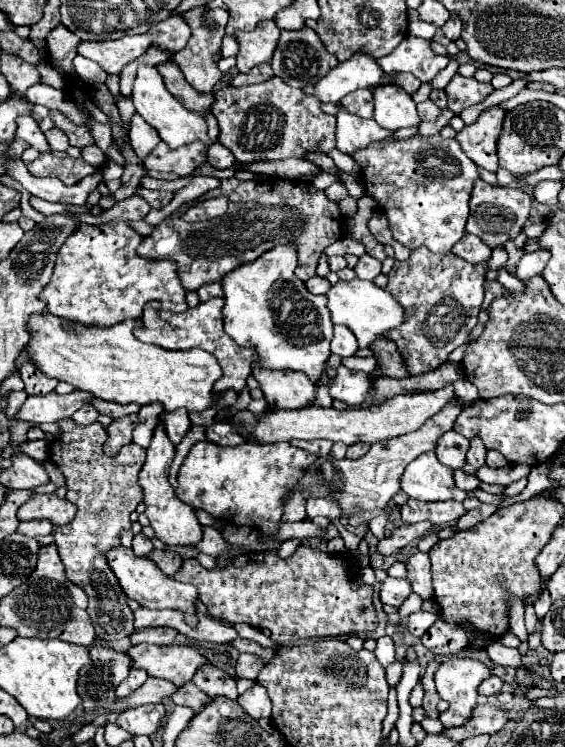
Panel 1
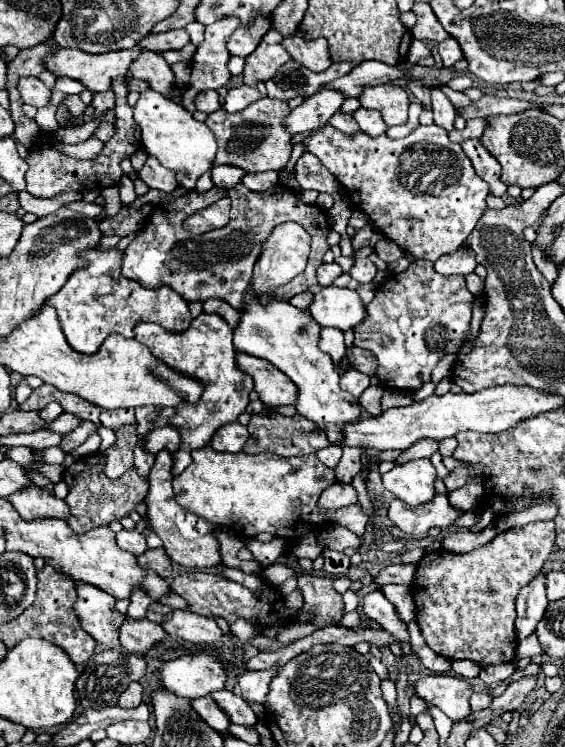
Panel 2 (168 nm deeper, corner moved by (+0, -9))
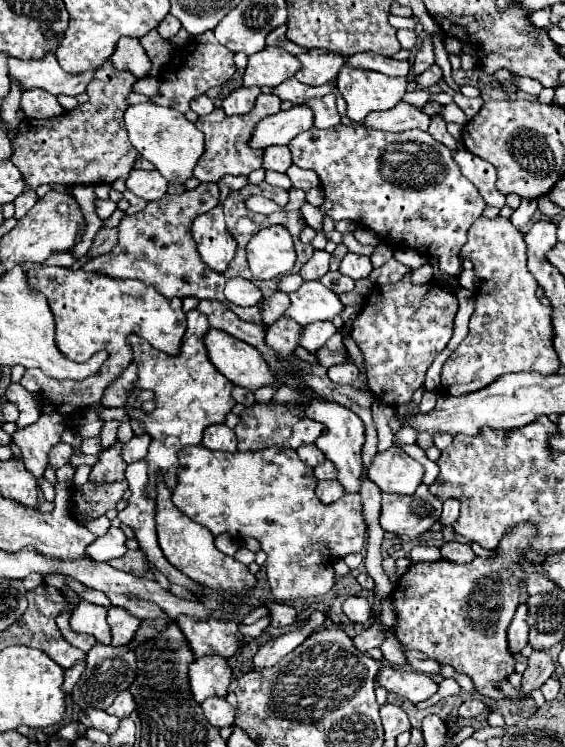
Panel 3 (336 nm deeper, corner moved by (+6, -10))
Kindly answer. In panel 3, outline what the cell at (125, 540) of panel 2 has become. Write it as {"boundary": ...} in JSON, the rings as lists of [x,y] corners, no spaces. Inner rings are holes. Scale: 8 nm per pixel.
{"boundary":[[[109,528],[109,532],[101,538],[97,538],[89,548],[87,548],[87,554],[93,558],[93,560],[99,560],[99,562],[107,562],[111,558],[119,558],[127,552],[127,536],[123,534],[121,528]]]}

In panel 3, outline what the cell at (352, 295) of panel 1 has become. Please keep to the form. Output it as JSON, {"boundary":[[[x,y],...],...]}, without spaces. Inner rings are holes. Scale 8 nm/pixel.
{"boundary":[[[303,282],[303,286],[297,292],[291,292],[289,298],[291,306],[285,316],[293,318],[301,326],[333,320],[343,310],[339,296],[325,288],[321,282]]]}

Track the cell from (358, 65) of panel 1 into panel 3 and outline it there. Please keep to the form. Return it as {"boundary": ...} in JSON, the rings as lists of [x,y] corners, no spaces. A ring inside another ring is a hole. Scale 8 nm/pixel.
{"boundary":[[[305,104],[281,110],[279,114],[267,116],[255,126],[251,146],[269,148],[275,144],[289,144],[297,134],[313,128],[313,110]]]}

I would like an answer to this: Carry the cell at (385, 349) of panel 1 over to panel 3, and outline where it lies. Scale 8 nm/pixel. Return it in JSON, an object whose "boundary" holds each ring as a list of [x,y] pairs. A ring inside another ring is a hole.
{"boundary":[[[339,332],[331,336],[331,340],[327,342],[327,346],[323,346],[323,350],[319,350],[317,358],[319,358],[319,364],[325,366],[325,368],[347,362],[347,350],[343,346],[343,338],[341,338]]]}

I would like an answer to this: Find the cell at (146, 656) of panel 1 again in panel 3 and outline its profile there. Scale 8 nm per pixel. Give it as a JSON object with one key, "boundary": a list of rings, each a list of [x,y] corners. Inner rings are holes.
{"boundary":[[[199,656],[189,664],[191,694],[199,704],[209,696],[225,696],[231,678],[233,674],[227,658]]]}

